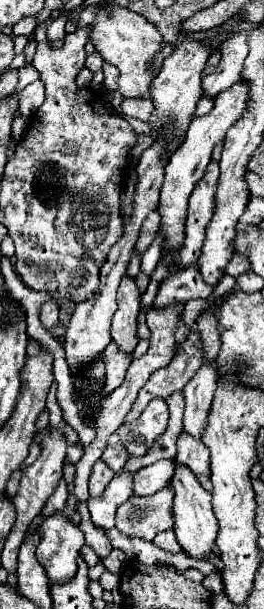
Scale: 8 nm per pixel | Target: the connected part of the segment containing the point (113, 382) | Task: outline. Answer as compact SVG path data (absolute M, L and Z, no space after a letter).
M110 341L110 345L104 349L104 363L106 363L106 387L104 387L104 393L108 395L112 389L120 387L120 383L124 381L124 375L126 375L126 369L130 365L132 357L130 353L124 353L120 351L120 347Z

